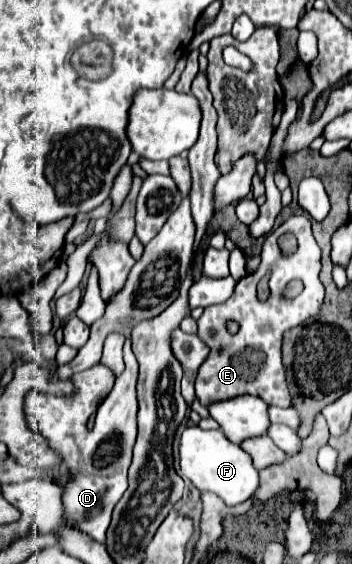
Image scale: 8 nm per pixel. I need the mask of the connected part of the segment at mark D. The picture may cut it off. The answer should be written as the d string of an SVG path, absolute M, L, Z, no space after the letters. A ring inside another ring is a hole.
M126 340L124 344L124 364L126 368L116 378L116 384L112 372L98 362L92 368L70 376L70 382L74 384L74 394L70 396L38 394L38 390L30 390L24 396L24 414L28 428L40 434L60 458L60 464L48 468L46 476L52 482L58 482L58 476L66 472L66 484L62 486L64 520L68 522L68 526L76 526L82 534L92 536L92 540L96 542L104 542L112 510L128 488L126 474L130 468L132 448L138 432L136 428L138 362L130 348L130 340ZM110 386L114 388L110 390ZM96 410L100 412L96 416L94 430L90 430L88 434L86 422Z

